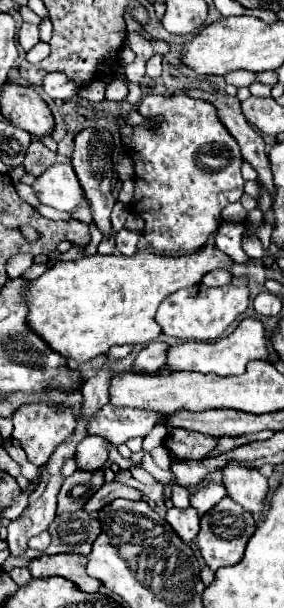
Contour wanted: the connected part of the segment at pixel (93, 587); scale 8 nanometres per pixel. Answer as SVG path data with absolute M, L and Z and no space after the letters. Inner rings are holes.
M41 554L39 558L29 562L29 572L33 578L49 578L61 576L71 580L81 592L97 592L101 582L87 576L87 557L80 554Z

